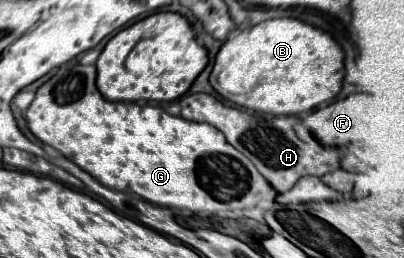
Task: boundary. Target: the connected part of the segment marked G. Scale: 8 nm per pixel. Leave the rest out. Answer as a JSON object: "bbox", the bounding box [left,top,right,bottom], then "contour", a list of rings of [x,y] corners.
{"bbox":[27,59,277,213],"contour":[[[77,59],[61,65],[55,75],[37,89],[27,109],[31,133],[103,185],[117,191],[131,189],[161,207],[217,213],[275,201],[277,193],[271,185],[219,129],[169,115],[161,107],[141,107],[138,101],[107,101],[103,95],[99,95],[99,101],[81,101],[83,93],[95,93],[95,79],[95,65],[81,65]]]}

